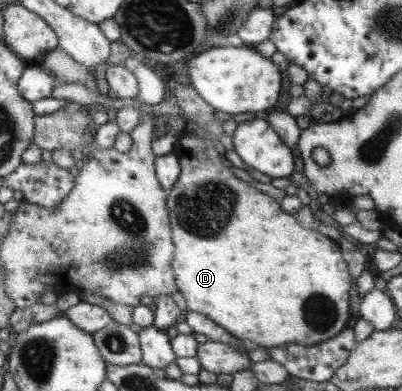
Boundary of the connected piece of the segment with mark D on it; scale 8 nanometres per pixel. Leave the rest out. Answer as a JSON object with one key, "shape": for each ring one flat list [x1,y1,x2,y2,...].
{"shape":[[176,81,173,89,176,105,185,120,200,129,184,133,175,140,172,153,179,159,179,174,165,198,174,245,171,267,186,310,203,314,232,337,250,340,258,347,279,347,288,342,308,346,336,336,352,315,348,307,352,278,338,243,318,231,300,226,274,199,238,179,226,168,209,140,218,139,223,133,221,122,213,116,213,109,190,85]]}

